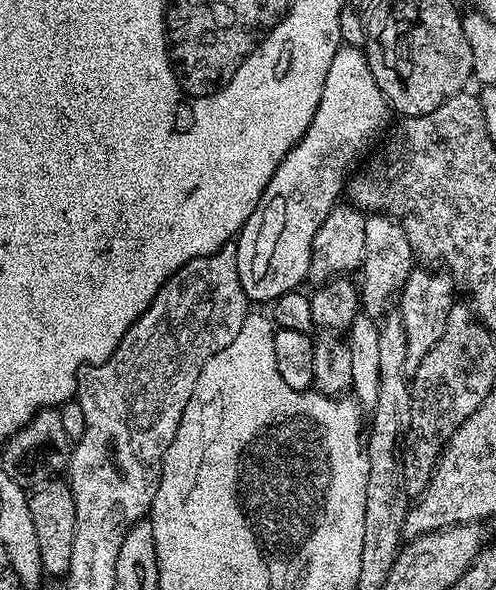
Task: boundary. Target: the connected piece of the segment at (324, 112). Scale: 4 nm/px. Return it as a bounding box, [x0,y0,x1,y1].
[235,45,385,304]

